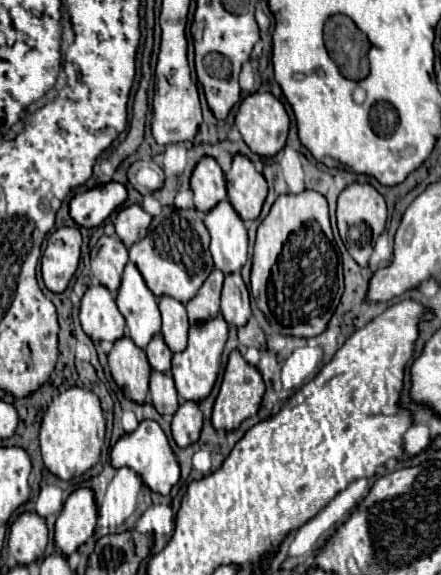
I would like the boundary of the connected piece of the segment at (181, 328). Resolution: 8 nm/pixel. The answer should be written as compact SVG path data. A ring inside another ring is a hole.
M158 297L158 307L162 313L162 337L166 339L170 351L184 351L188 339L188 317L186 307L174 297Z

